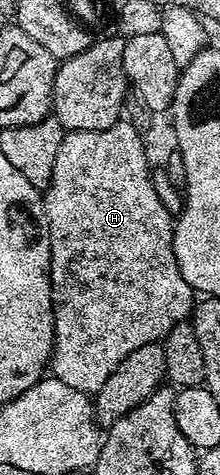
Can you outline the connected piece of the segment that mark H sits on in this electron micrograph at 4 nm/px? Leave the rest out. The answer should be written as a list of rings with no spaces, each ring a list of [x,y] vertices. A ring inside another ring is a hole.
[[[119,122],[107,130],[91,130],[90,132],[66,132],[63,146],[59,146],[59,154],[55,157],[55,170],[51,174],[51,182],[44,189],[45,213],[51,234],[51,298],[53,299],[53,354],[51,357],[51,374],[59,382],[67,382],[67,386],[75,386],[75,390],[86,394],[96,394],[111,378],[115,366],[131,354],[131,350],[139,350],[139,346],[156,344],[164,341],[165,336],[177,324],[182,323],[192,313],[195,293],[190,284],[183,278],[177,265],[173,249],[174,217],[159,202],[159,194],[155,194],[151,163],[145,157],[145,144],[142,133],[135,130],[128,122]]]

